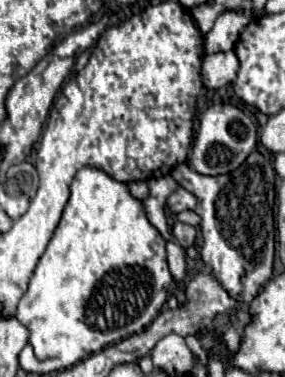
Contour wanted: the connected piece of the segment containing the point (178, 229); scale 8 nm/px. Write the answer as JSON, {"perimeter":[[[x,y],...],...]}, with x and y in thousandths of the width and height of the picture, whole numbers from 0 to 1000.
{"perimeter":[[[621,586],[621,592],[607,597],[607,623],[614,623],[621,645],[628,645],[642,660],[656,660],[663,650],[684,645],[684,623],[691,623],[691,613],[684,613],[677,597],[628,592],[628,586]]]}

